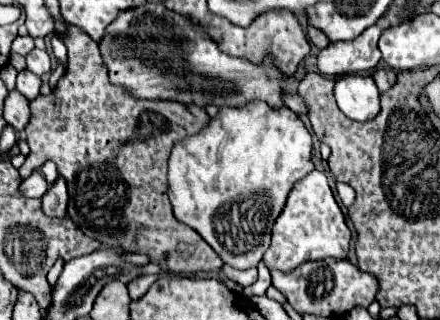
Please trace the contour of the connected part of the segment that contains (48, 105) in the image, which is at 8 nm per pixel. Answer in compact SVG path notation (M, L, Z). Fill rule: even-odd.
M65 24L65 32L57 32L57 36L67 46L69 66L63 78L57 82L57 88L49 96L39 94L37 100L29 104L31 118L25 126L25 136L31 152L25 158L25 164L19 168L19 174L27 178L45 160L53 160L59 174L67 180L67 216L81 228L83 234L99 240L101 246L145 254L149 262L161 266L163 270L219 270L223 266L223 260L191 226L179 222L173 216L173 208L167 198L167 160L173 146L187 136L203 132L211 116L197 106L131 98L127 92L123 92L123 88L109 84L105 66L101 64L101 54L97 52L97 42L93 38L85 36L85 32L81 28L75 28L73 24Z

